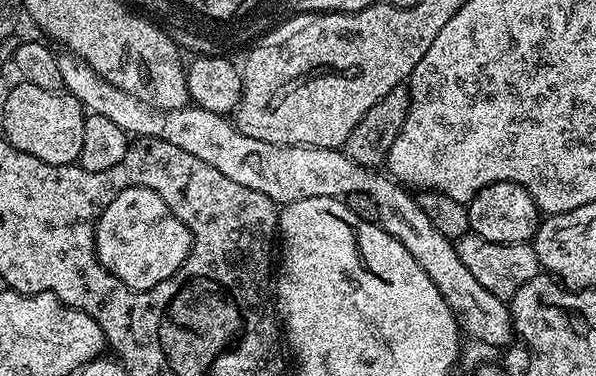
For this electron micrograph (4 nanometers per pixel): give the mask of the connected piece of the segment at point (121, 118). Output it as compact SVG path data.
M60 53L57 54L56 60L58 61L58 73L62 73L63 90L73 95L84 106L85 112L98 117L110 117L110 121L114 121L114 125L127 131L129 136L170 141L170 145L178 145L178 149L200 158L201 161L206 161L206 165L214 165L214 169L218 169L218 173L223 173L225 177L230 177L230 181L238 181L238 185L246 185L246 189L266 193L266 197L270 197L277 205L302 201L306 197L340 199L347 197L350 193L366 193L373 199L374 205L378 205L380 226L386 233L390 233L390 237L402 241L410 257L414 257L414 261L418 261L418 265L426 269L430 281L438 285L438 293L442 293L446 305L450 305L450 309L456 314L456 320L460 322L463 334L467 338L469 335L472 341L489 349L504 347L511 339L514 339L509 304L505 300L494 297L490 289L482 289L482 285L474 281L470 269L466 269L466 265L462 265L458 257L455 242L442 233L438 233L438 229L434 229L433 223L430 222L430 217L426 217L426 213L420 207L419 198L409 188L397 183L387 174L358 165L350 156L345 155L343 150L335 147L287 147L286 145L274 145L270 141L257 141L254 137L246 137L246 133L239 131L231 118L218 113L210 113L210 109L189 105L177 107L174 111L161 111L155 106L143 103L138 97L110 85L110 81L94 73L94 69L90 69L90 65L86 65L86 61L82 61L77 55Z

